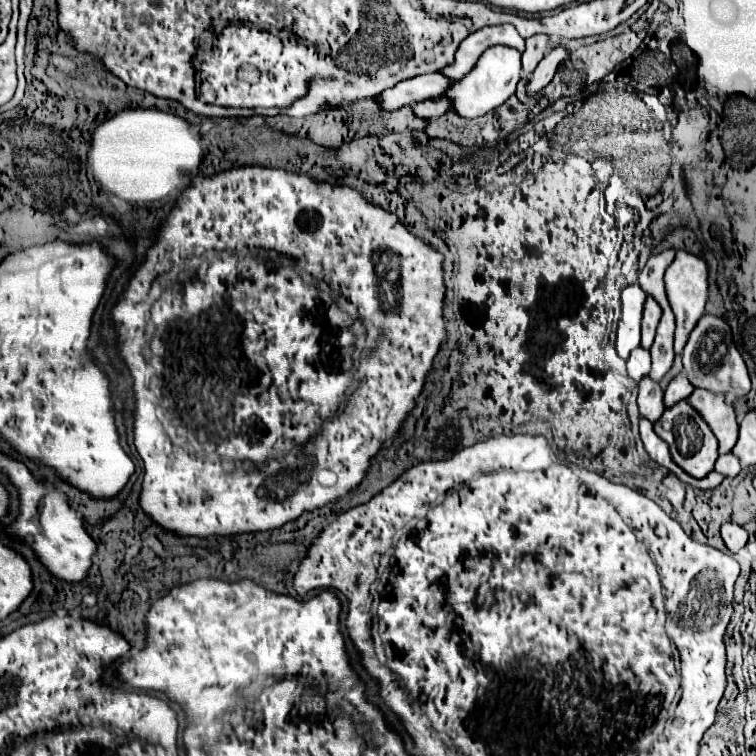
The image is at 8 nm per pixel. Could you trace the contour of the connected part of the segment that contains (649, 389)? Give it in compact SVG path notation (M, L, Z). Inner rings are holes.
M641 378L639 380L639 412L645 418L651 418L651 422L657 422L665 410L663 404L663 390L659 386L659 382L655 382L653 378Z

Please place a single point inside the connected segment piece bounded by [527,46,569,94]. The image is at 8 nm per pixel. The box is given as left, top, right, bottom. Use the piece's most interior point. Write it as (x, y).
(544, 73)

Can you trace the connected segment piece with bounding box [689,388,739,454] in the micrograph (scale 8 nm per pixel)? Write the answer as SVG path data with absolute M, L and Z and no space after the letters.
M695 388L693 394L689 396L689 402L709 422L713 434L719 440L719 454L731 452L735 442L737 442L739 424L737 424L735 408L731 404L727 404L725 396L723 394L713 394L709 390Z

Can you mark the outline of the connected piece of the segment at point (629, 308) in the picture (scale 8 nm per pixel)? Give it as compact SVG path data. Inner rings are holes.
M629 284L621 292L621 320L617 330L617 352L627 360L629 352L641 342L641 312L645 304L645 292L639 284Z

